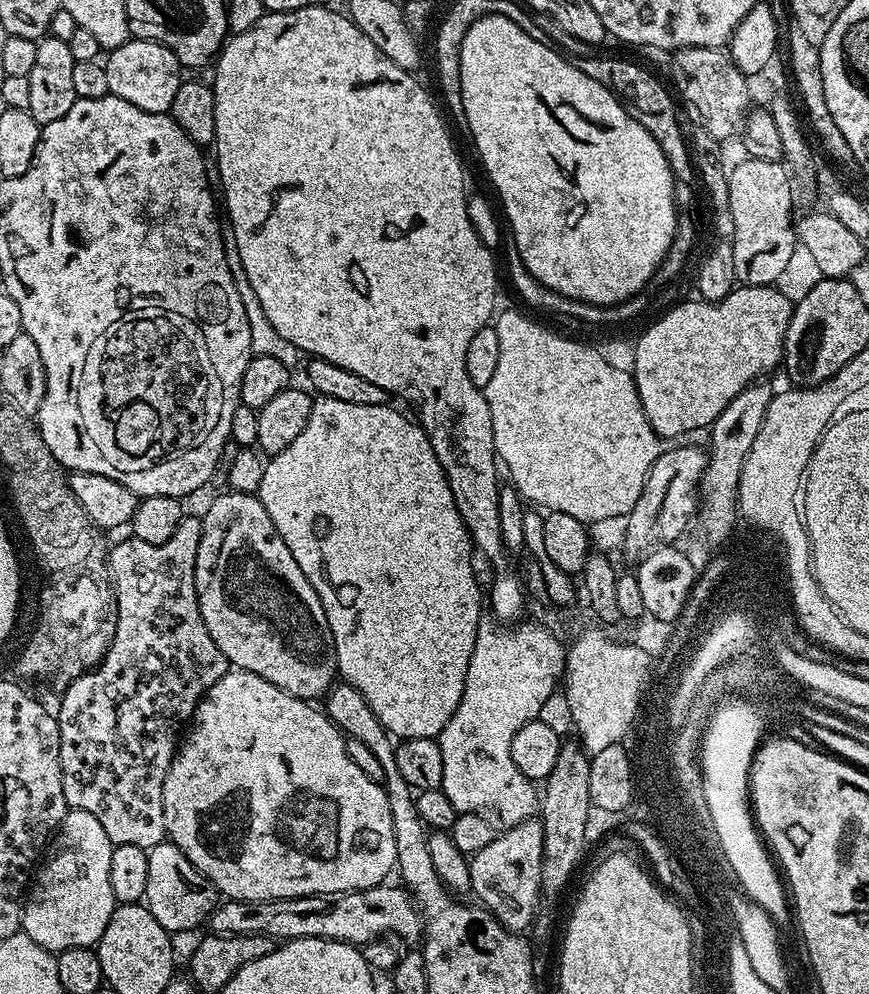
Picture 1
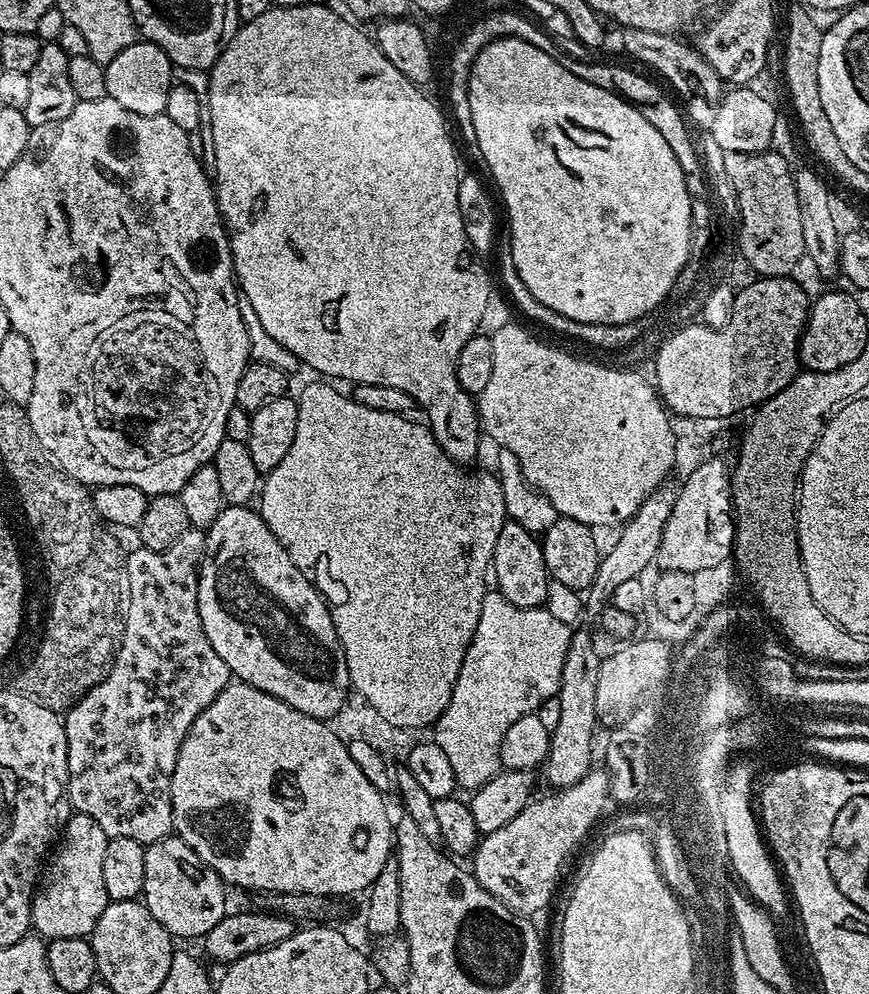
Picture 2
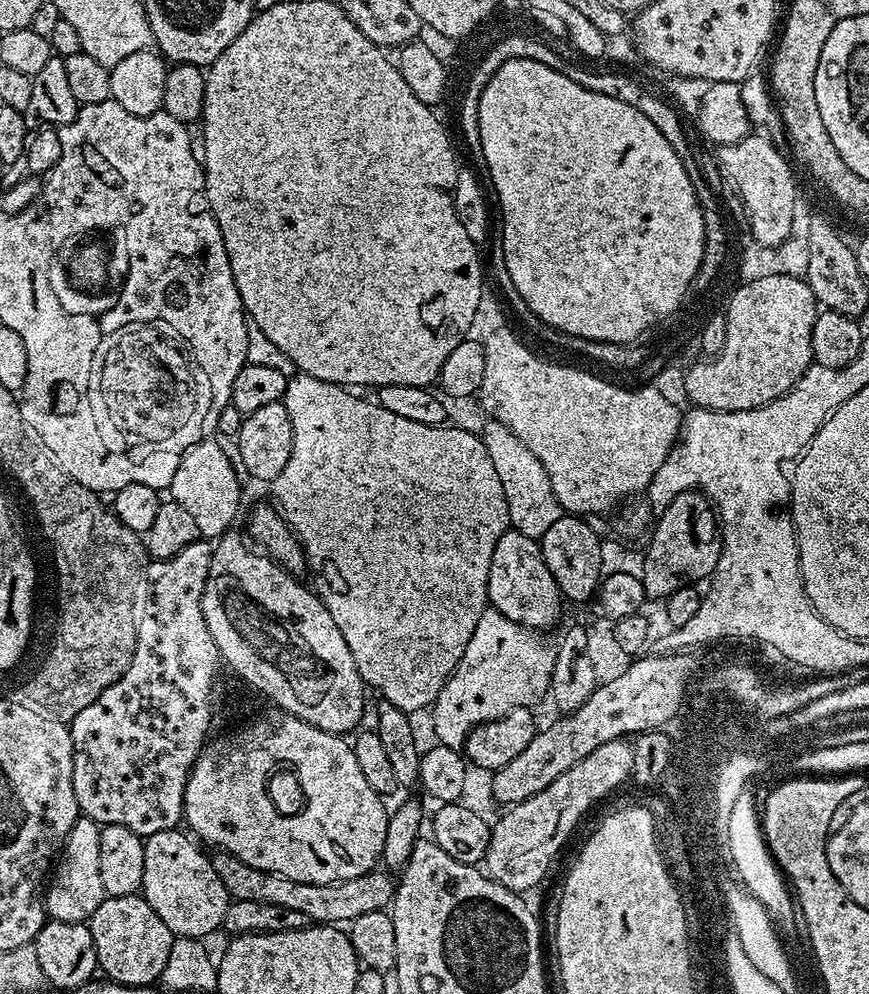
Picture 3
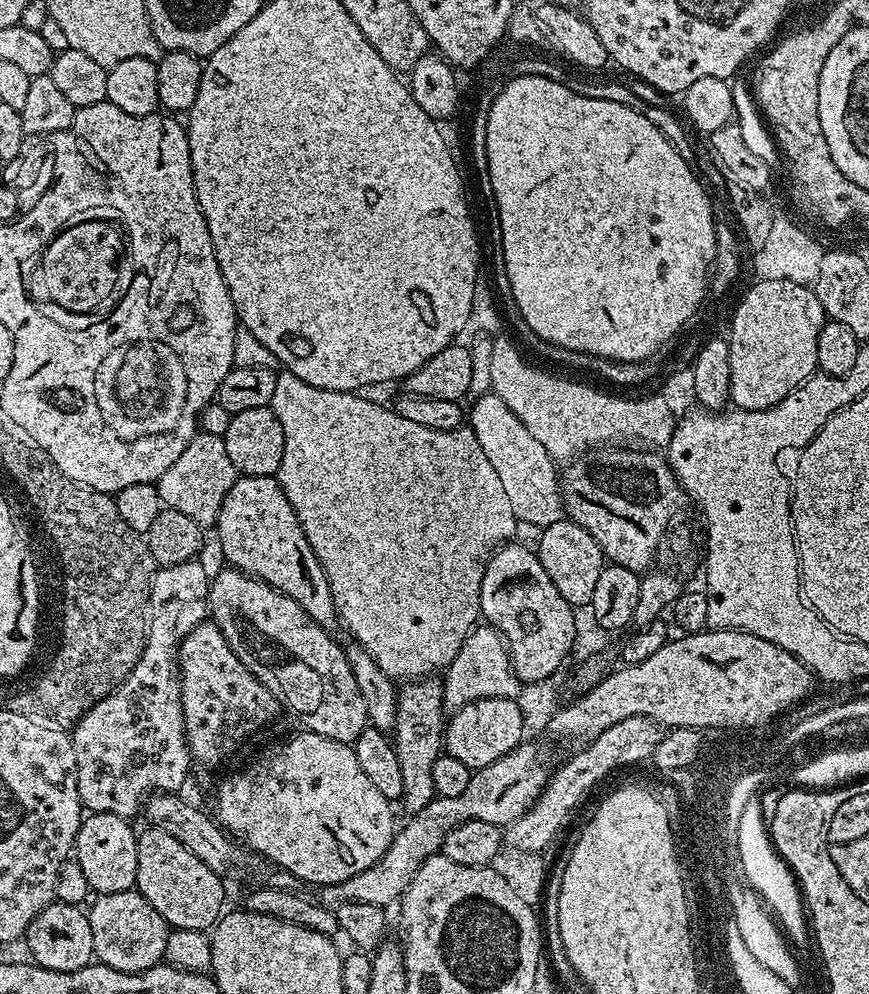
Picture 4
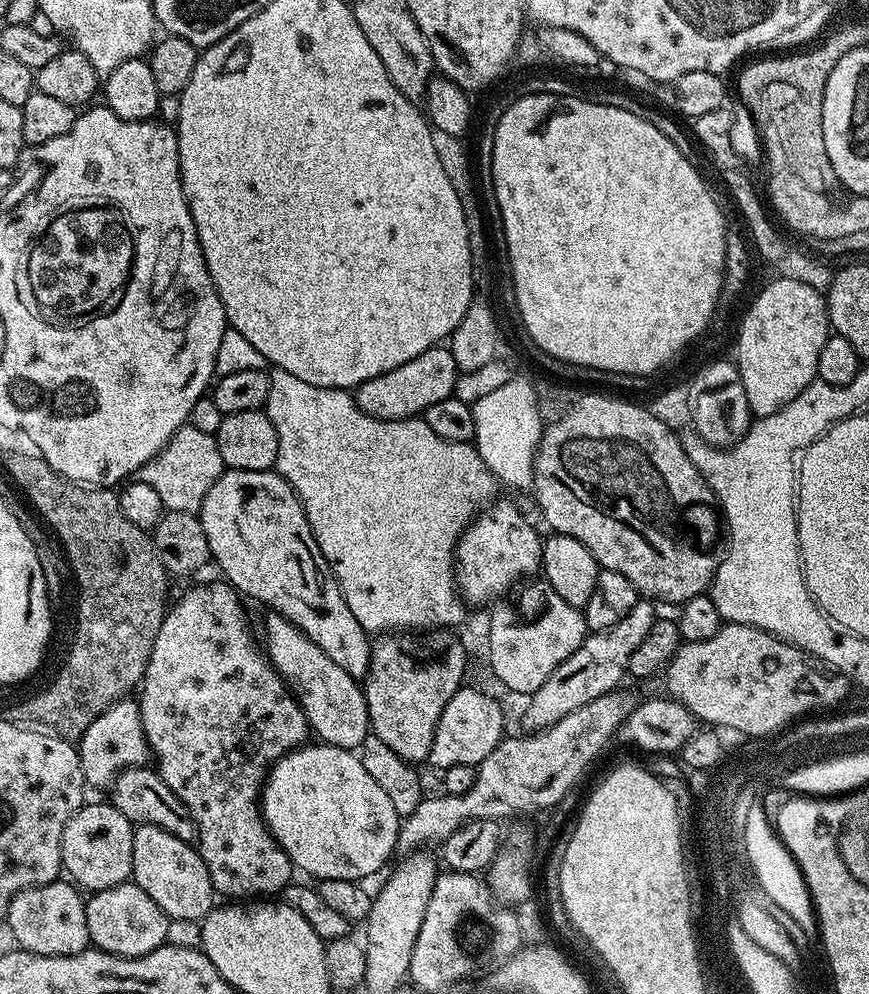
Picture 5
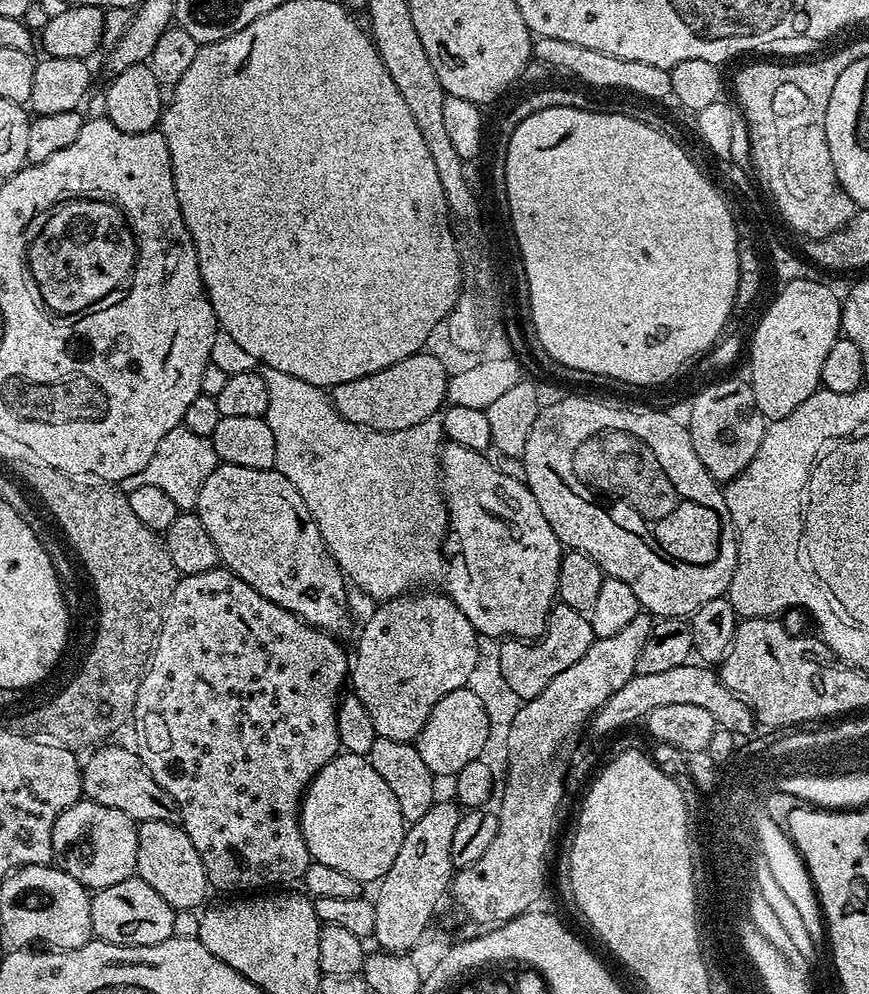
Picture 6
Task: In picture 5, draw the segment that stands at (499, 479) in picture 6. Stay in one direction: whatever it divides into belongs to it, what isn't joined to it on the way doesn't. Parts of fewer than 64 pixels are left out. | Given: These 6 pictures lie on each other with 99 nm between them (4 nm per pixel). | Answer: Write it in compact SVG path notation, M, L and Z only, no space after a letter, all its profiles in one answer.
M503 498L497 499L491 507L481 512L469 524L468 529L460 535L460 541L456 543L456 562L454 567L456 570L456 587L459 595L472 606L491 605L493 603L491 600L495 596L502 595L511 584L517 583L516 585L519 585L525 578L535 577L541 571L540 559L542 558L543 549L544 540L542 536L539 536L532 529L531 522L510 501L503 500Z

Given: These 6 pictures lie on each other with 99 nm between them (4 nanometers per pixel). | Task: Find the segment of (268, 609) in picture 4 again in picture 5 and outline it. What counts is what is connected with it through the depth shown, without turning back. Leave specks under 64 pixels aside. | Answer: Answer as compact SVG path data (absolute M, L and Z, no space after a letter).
M268 614L264 620L264 640L262 636L262 648L272 667L276 669L278 675L290 685L291 691L295 693L300 702L300 707L304 710L304 716L308 720L308 727L313 733L316 732L321 741L325 744L333 744L339 748L349 750L359 749L364 739L370 735L370 725L368 723L368 707L364 697L363 687L352 677L342 670L342 666L337 666L333 660L326 658L326 654L306 634L302 634L300 629L294 627L284 616Z

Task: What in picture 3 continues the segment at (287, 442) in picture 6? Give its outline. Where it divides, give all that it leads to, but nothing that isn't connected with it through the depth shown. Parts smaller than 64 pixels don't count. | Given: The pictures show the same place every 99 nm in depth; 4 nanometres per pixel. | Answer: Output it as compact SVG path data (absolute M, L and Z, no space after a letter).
M301 371L288 377L282 402L286 406L286 414L290 414L294 446L282 474L271 481L270 488L276 499L275 507L304 549L307 567L313 568L328 587L328 593L323 593L322 596L324 605L326 610L330 610L330 618L334 618L338 630L342 630L342 638L346 638L346 646L350 646L350 654L354 654L354 666L358 666L358 674L365 685L371 691L373 688L383 703L415 714L423 708L424 711L431 709L438 698L438 690L446 686L454 666L458 666L458 658L462 658L462 653L466 651L466 645L474 634L474 626L478 626L478 618L482 618L484 609L489 607L490 558L494 558L494 546L498 546L498 538L502 538L502 534L510 528L506 493L494 470L490 454L476 432L474 434L464 428L448 428L449 426L422 426L422 422L410 422L399 414L390 414L390 410L378 402L372 401L371 404L352 392L355 391L339 384L322 382Z

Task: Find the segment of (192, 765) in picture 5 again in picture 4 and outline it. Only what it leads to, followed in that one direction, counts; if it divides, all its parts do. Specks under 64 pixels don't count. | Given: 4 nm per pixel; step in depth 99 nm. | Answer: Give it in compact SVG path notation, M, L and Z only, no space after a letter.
M215 622L196 624L194 630L184 636L178 663L184 733L197 769L218 767L243 740L274 723L276 715L282 712L281 701L276 700L250 670L246 670Z

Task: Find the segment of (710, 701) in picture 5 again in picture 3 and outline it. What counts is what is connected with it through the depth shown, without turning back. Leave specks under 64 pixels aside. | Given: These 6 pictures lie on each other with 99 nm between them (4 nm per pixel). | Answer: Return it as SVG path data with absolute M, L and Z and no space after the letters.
M649 654L633 659L629 668L608 681L597 683L596 689L582 706L561 715L548 730L537 731L535 738L506 766L495 769L492 796L500 806L521 804L526 798L546 790L554 778L566 774L570 766L582 762L586 754L594 754L598 746L627 737L627 732L648 732L663 729L677 719L688 683L692 680L692 660L688 654Z

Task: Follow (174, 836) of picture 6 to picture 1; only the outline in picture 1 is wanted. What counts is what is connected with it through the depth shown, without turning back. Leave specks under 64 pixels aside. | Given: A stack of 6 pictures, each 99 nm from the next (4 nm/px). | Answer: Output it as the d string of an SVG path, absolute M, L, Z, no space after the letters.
M165 842L147 849L150 870L146 877L146 890L144 900L158 918L158 922L169 932L188 932L200 923L211 917L218 903L218 893L215 888L199 870L182 854L182 850L174 843Z

